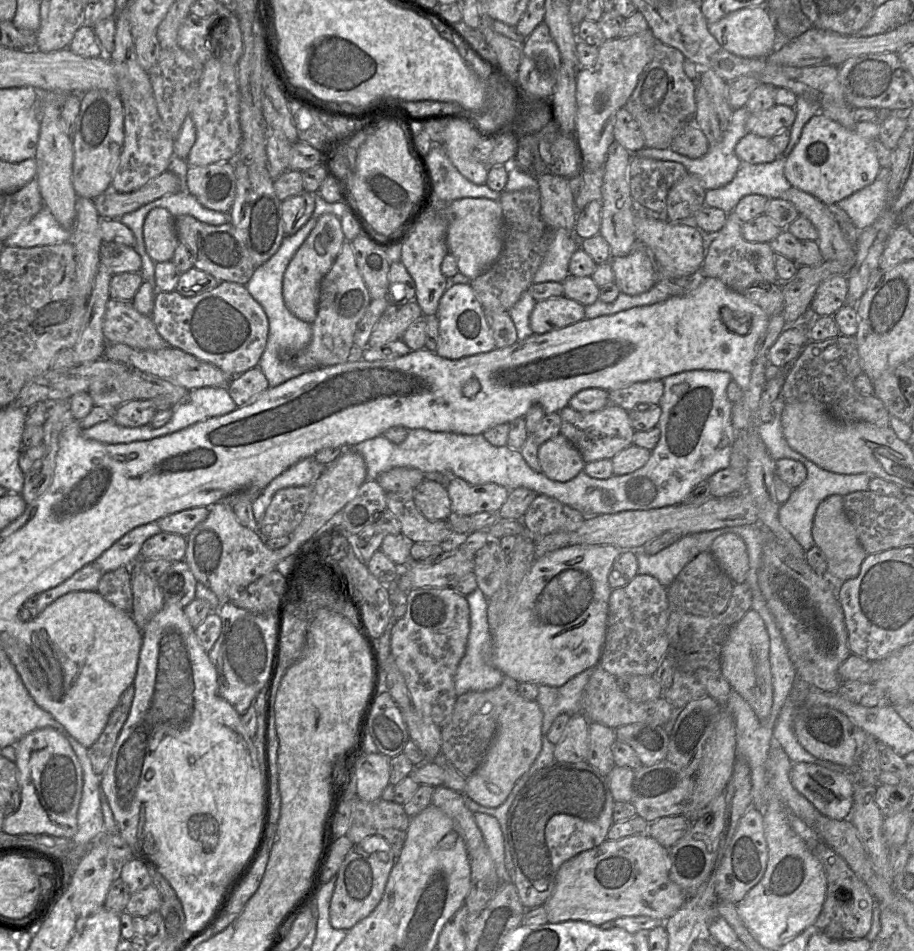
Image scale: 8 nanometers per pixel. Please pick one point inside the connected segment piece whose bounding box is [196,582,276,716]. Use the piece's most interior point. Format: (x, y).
(243, 655)

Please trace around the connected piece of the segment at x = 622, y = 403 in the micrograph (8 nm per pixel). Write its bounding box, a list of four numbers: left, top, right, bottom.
[608,379,664,411]

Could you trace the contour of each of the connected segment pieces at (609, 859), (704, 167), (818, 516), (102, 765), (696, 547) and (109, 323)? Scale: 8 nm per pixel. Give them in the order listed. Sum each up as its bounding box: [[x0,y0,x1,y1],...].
[[543,834,688,926],[631,105,750,190],[812,495,868,583],[87,684,135,777],[635,528,726,587],[103,301,169,350]]

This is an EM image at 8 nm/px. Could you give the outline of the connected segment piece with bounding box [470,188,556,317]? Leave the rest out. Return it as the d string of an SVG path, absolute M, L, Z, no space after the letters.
M528 188L524 190L518 190L518 191L513 191L513 192L508 192L508 191L503 191L500 195L499 198L499 203L502 207L502 213L503 213L503 224L501 228L501 238L502 238L502 249L501 252L496 259L496 261L483 273L481 273L479 276L471 280L470 285L479 300L481 306L483 307L485 311L485 317L486 317L486 312L509 312L509 310L517 303L517 301L520 299L522 294L528 290L528 288L531 286L533 283L533 277L535 273L537 272L538 268L540 267L553 239L554 239L554 234L555 230L553 228L550 228L542 219L541 216L541 202L540 202L540 191L539 188Z

